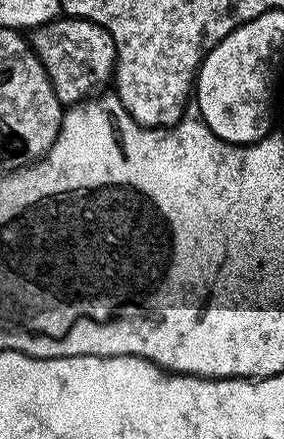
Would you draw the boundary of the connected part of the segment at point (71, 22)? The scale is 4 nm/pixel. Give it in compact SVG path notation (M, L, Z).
M57 17L31 32L30 42L40 64L52 82L54 93L62 105L83 103L95 87L111 80L116 65L116 46L106 29L94 21Z

